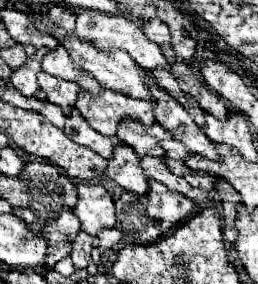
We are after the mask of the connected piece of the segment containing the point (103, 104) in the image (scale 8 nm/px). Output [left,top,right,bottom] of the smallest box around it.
[75,90,153,136]

